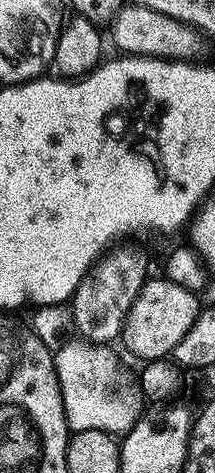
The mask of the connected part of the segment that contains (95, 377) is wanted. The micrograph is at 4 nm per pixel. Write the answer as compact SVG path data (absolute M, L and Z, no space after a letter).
M72 340L54 351L63 411L72 431L100 430L122 436L129 433L145 413L145 399L138 381L133 374L131 378L130 372L119 363L118 356L111 349L102 342Z

